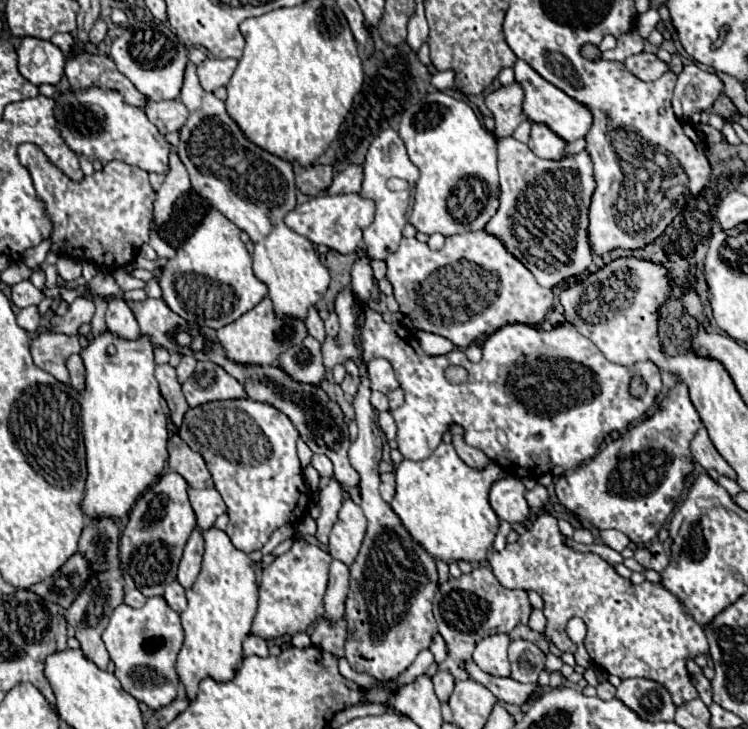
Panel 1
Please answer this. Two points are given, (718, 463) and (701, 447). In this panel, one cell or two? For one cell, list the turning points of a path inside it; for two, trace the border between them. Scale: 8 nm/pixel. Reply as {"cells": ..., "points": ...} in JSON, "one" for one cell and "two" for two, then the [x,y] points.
{"cells":"one","points":[[712,452]]}

